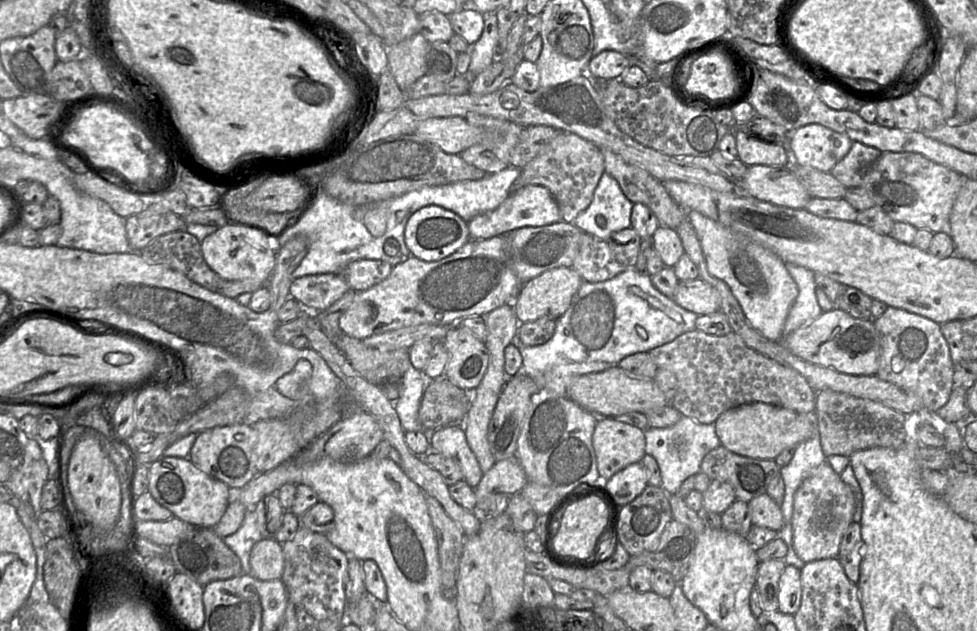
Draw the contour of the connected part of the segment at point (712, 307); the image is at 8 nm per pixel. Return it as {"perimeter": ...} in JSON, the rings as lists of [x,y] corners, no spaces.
{"perimeter":[[[701,278],[679,281],[673,300],[682,308],[697,315],[711,314],[720,310],[716,292]]]}

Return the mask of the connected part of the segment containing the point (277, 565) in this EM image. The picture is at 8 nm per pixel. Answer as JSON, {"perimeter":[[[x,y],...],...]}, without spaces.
{"perimeter":[[[274,538],[257,542],[250,554],[251,574],[260,581],[281,579],[284,570],[282,544]]]}

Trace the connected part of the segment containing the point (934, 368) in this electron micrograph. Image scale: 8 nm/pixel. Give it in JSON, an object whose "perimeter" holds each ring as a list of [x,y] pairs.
{"perimeter":[[[888,306],[880,317],[872,320],[881,348],[875,376],[912,392],[924,408],[931,412],[942,408],[953,389],[954,367],[940,324],[892,306]]]}

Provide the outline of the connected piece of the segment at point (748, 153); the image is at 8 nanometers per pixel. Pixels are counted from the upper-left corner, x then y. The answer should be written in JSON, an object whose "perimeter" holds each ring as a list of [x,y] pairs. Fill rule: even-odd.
{"perimeter":[[[736,130],[738,158],[747,166],[761,164],[771,166],[787,165],[787,155],[780,143],[764,142],[753,131]]]}

